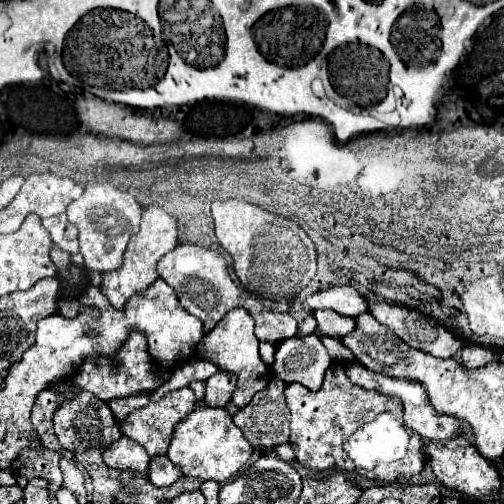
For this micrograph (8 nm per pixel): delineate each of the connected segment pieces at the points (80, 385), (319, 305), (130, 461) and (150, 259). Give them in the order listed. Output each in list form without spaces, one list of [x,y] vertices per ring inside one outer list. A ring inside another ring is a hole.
[[[135,333],[135,337],[131,337],[131,341],[127,341],[127,349],[123,349],[123,365],[119,367],[119,373],[111,373],[109,361],[99,361],[99,359],[87,361],[87,365],[83,365],[83,369],[77,373],[73,385],[79,391],[89,391],[107,403],[113,397],[121,399],[121,397],[145,393],[145,391],[153,391],[169,377],[171,377],[171,373],[159,373],[159,369],[155,369],[155,365],[151,365],[151,357],[147,357],[147,345],[143,345],[143,337],[139,337],[139,333]]]
[[[331,287],[303,299],[301,307],[309,313],[317,309],[331,309],[343,317],[357,317],[367,311],[367,301],[351,287]]]
[[[121,437],[115,445],[111,445],[103,453],[103,461],[113,469],[133,469],[147,473],[149,453],[137,441],[131,441],[129,437]]]
[[[147,207],[143,211],[143,219],[141,219],[141,229],[139,233],[135,233],[127,245],[125,251],[125,259],[123,265],[119,269],[115,269],[115,273],[103,273],[103,285],[99,287],[101,293],[105,293],[105,297],[109,299],[109,303],[117,309],[121,309],[125,305],[125,301],[139,293],[141,289],[147,289],[147,285],[151,285],[157,279],[155,273],[155,265],[157,261],[169,253],[175,245],[177,245],[177,221],[175,217],[171,217],[169,213],[165,213],[159,207]]]

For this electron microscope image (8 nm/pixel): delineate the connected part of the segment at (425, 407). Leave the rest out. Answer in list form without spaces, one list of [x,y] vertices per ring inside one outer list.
[[[347,363],[345,365],[345,371],[349,375],[349,379],[357,385],[363,385],[365,389],[377,389],[379,393],[385,393],[389,397],[399,397],[401,403],[403,403],[403,417],[405,417],[405,425],[411,427],[413,431],[417,431],[425,441],[449,441],[457,435],[463,433],[463,427],[461,427],[461,421],[453,415],[439,415],[433,405],[429,401],[429,395],[425,393],[425,389],[417,383],[411,383],[407,379],[393,379],[393,377],[383,377],[375,371],[369,371],[365,369],[363,365],[359,363]]]

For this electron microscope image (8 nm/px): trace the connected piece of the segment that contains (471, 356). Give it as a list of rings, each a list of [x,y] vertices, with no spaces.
[[[465,347],[463,349],[463,365],[465,367],[483,367],[491,361],[497,361],[497,355],[487,347]]]

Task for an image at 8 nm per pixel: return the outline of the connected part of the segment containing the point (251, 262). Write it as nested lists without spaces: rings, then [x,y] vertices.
[[[241,199],[215,201],[211,205],[215,221],[215,235],[221,247],[233,257],[233,269],[241,285],[257,297],[273,297],[277,301],[291,301],[307,287],[317,273],[317,255],[307,233],[291,219],[279,217],[257,205]]]

